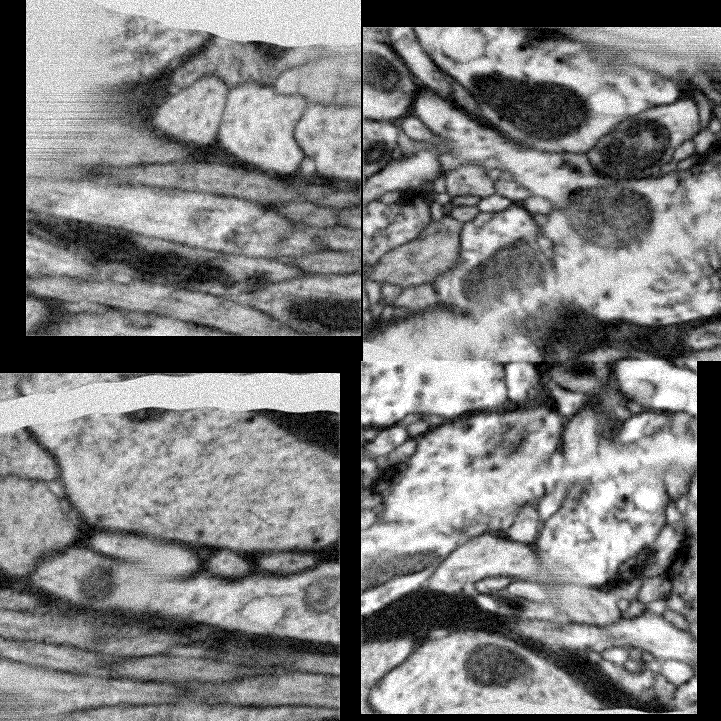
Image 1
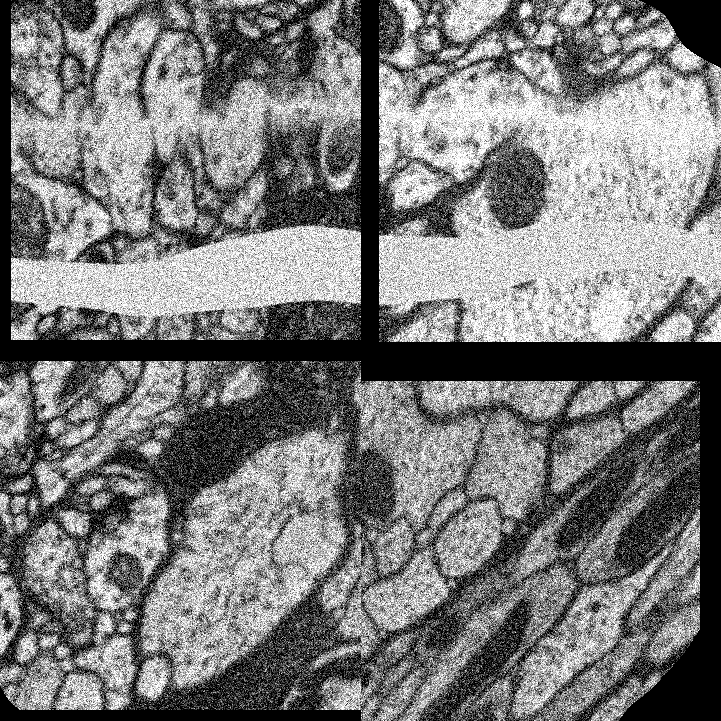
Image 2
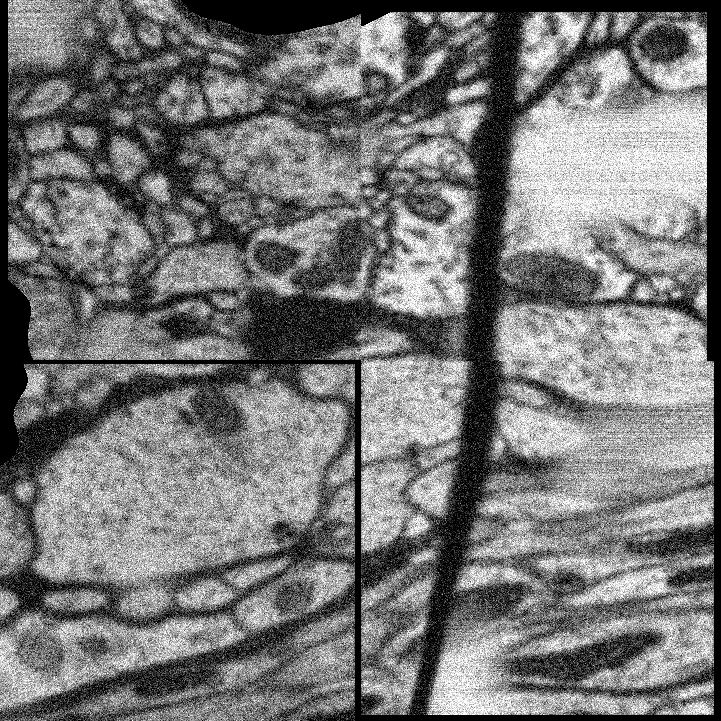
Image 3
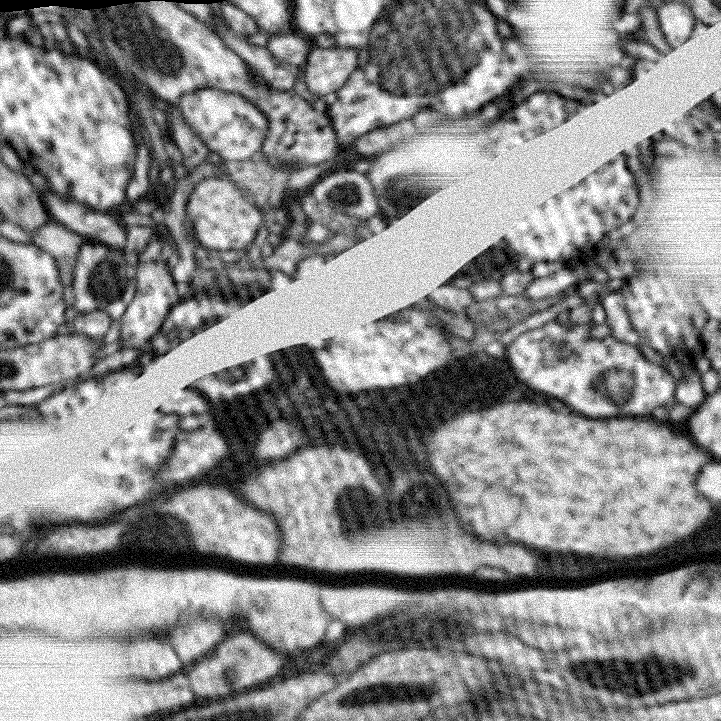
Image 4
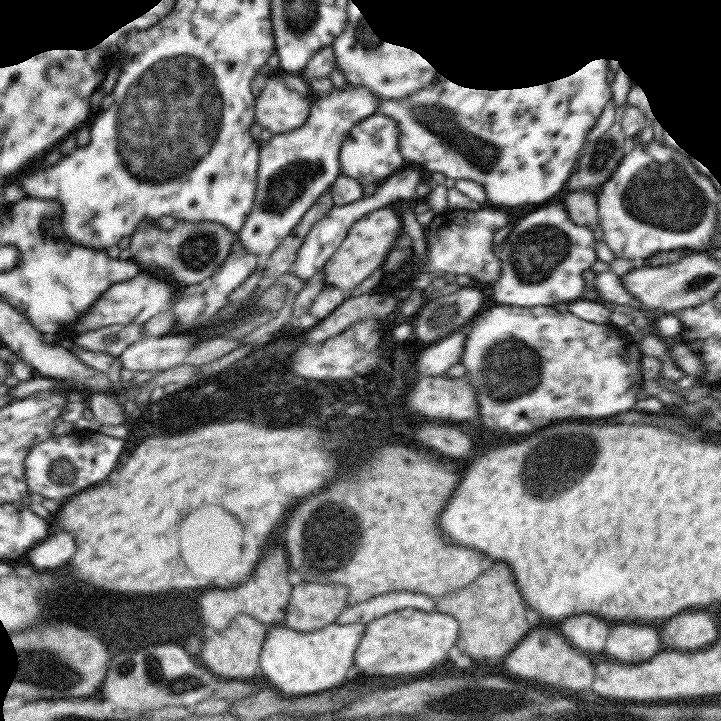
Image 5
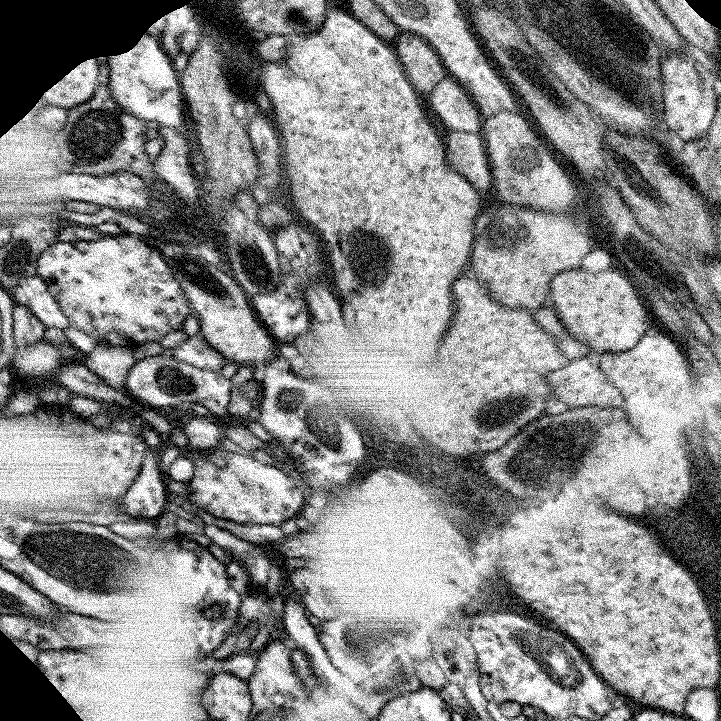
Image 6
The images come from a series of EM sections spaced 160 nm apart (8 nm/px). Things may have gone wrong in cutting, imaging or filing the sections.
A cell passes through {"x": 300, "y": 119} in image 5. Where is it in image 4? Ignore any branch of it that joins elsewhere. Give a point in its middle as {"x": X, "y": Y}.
{"x": 327, "y": 72}

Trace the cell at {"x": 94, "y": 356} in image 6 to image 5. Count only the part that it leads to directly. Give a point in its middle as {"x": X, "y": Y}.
{"x": 581, "y": 204}

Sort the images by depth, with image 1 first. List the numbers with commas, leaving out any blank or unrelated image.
1, 3, 6, 4, 2, 5

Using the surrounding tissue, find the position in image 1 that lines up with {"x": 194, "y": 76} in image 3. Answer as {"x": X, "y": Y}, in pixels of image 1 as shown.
{"x": 518, "y": 374}

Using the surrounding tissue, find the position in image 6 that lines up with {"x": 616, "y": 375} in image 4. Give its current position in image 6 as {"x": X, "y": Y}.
{"x": 567, "y": 683}

